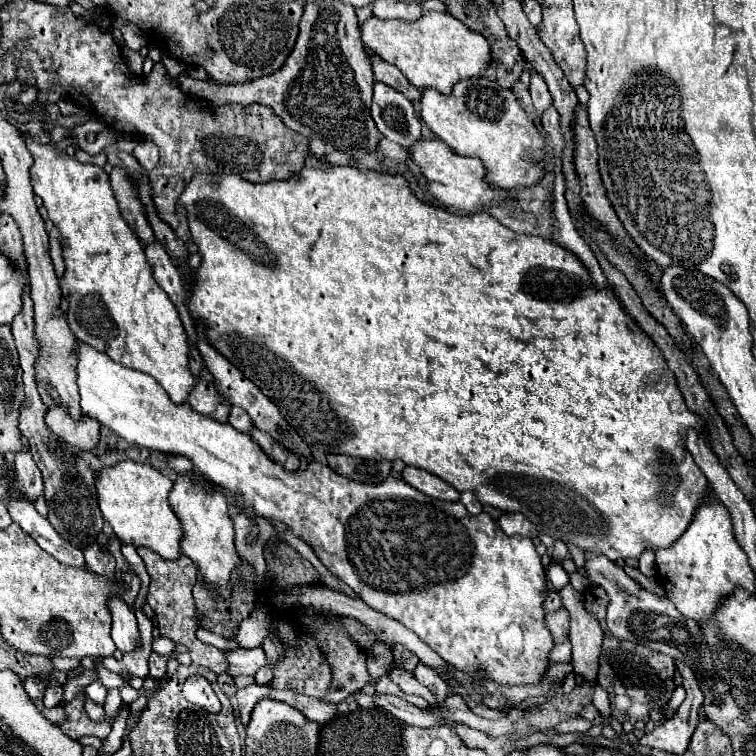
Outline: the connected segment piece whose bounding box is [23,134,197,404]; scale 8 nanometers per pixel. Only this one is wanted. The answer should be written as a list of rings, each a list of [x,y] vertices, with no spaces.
[[[23,134],[23,140],[33,156],[33,166],[29,170],[33,192],[43,200],[49,220],[59,228],[63,238],[63,260],[65,274],[61,276],[61,292],[69,302],[67,324],[79,342],[91,344],[99,352],[105,352],[111,360],[151,374],[171,396],[175,404],[187,404],[191,390],[197,384],[189,368],[189,340],[179,318],[179,312],[167,292],[155,282],[153,268],[145,256],[145,246],[139,236],[127,226],[121,216],[117,198],[113,194],[109,174],[95,164],[83,164],[75,156],[69,156],[65,150],[59,150],[55,142],[41,144],[33,136]]]

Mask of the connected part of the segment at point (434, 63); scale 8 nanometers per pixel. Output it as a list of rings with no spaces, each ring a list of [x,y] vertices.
[[[425,12],[415,22],[379,20],[371,16],[361,24],[361,40],[365,48],[397,66],[415,88],[435,88],[443,94],[449,94],[459,78],[479,76],[491,60],[489,42],[447,12]]]

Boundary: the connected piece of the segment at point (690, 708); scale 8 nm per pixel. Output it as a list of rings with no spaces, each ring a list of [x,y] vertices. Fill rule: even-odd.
[[[675,660],[675,666],[681,672],[681,678],[683,678],[681,684],[687,692],[687,698],[679,706],[679,710],[673,718],[655,726],[653,732],[645,734],[639,740],[639,744],[643,744],[643,746],[665,750],[671,754],[679,754],[679,752],[687,750],[687,744],[691,742],[691,736],[699,724],[697,710],[703,704],[703,692],[699,688],[699,680],[695,678],[693,670],[689,666],[685,666],[681,660]]]

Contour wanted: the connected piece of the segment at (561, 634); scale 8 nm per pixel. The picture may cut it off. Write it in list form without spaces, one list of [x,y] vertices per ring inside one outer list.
[[[565,608],[557,610],[557,612],[549,612],[545,616],[545,624],[553,636],[553,642],[559,644],[559,642],[565,642],[569,638],[569,612]]]

